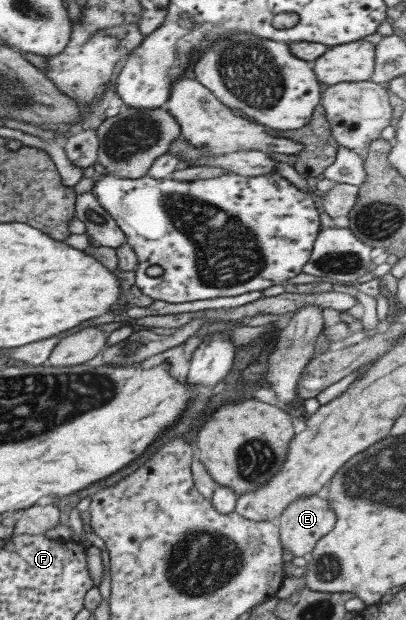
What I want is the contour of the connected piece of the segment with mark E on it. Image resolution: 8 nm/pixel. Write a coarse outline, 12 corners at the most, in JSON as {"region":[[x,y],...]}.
{"region":[[323,493],[275,521],[281,547],[305,557],[334,525]]}

